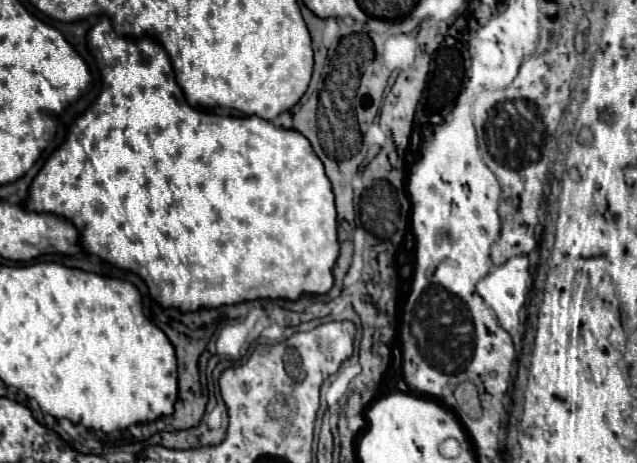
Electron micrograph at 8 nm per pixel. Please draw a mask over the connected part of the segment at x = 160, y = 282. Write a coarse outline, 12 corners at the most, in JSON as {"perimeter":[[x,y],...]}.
{"perimeter":[[108,16],[28,208],[184,312],[328,294],[292,128],[192,108]]}

